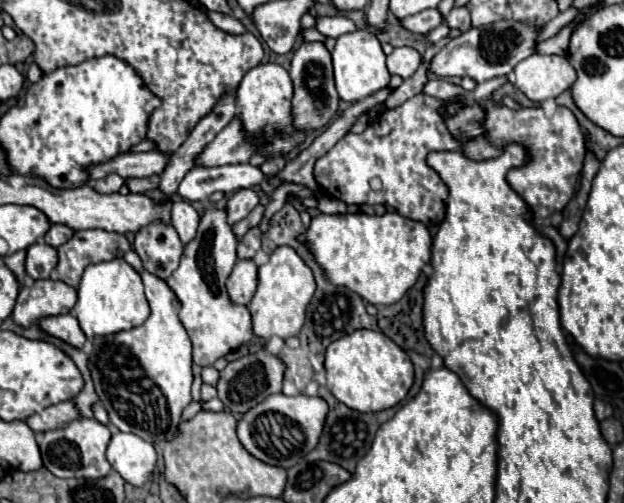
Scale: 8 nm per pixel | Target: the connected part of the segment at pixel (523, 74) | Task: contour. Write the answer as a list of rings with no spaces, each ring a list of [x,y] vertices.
[[[533,54],[515,66],[515,86],[533,102],[557,98],[575,82],[575,70],[565,56]]]

